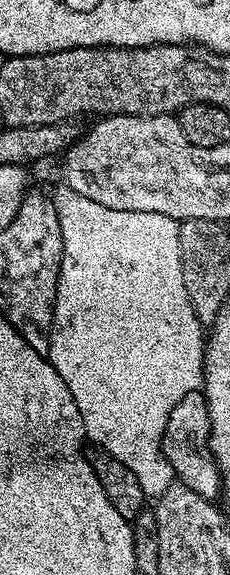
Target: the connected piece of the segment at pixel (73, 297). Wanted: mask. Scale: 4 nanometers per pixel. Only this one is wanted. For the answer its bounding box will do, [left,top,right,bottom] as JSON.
[49,187,206,499]

